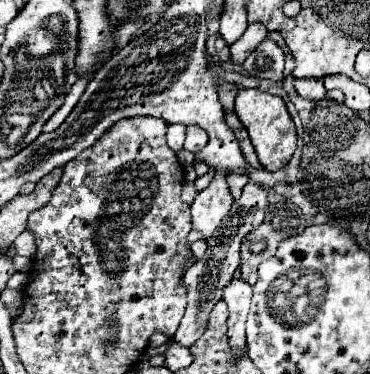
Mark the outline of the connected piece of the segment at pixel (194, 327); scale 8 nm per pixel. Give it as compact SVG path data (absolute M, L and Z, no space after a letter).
M248 182L242 190L242 196L238 200L234 200L234 204L232 204L228 216L222 220L220 228L216 228L214 238L208 240L208 250L206 250L204 258L198 260L184 274L188 308L178 326L178 332L174 334L174 340L180 342L182 346L190 346L190 342L196 342L200 338L200 332L204 332L204 326L210 318L212 306L222 298L222 288L228 284L228 280L232 278L232 274L236 272L236 268L240 264L240 246L242 246L246 234L250 234L256 226L260 226L266 212L268 212L268 192L262 186Z

